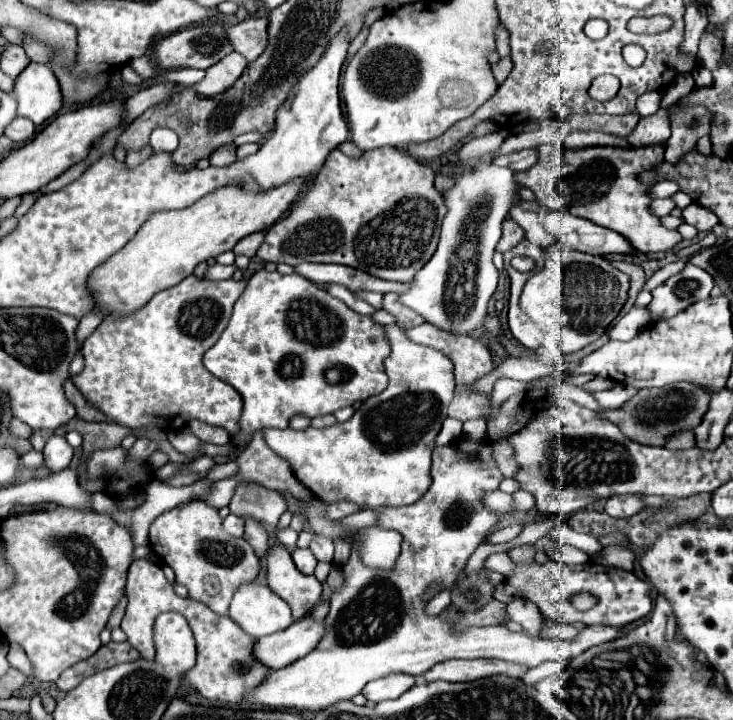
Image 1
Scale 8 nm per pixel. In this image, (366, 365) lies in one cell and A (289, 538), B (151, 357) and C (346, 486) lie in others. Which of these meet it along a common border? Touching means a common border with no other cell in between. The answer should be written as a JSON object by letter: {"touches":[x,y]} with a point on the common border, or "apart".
{"A":"apart","B":{"touches":[217,376]},"C":{"touches":[383,366]}}

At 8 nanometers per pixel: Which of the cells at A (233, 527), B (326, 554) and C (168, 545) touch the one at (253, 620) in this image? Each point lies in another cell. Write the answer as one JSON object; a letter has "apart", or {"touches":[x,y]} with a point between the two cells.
{"A":"apart","B":"apart","C":{"touches":[237,591]}}

